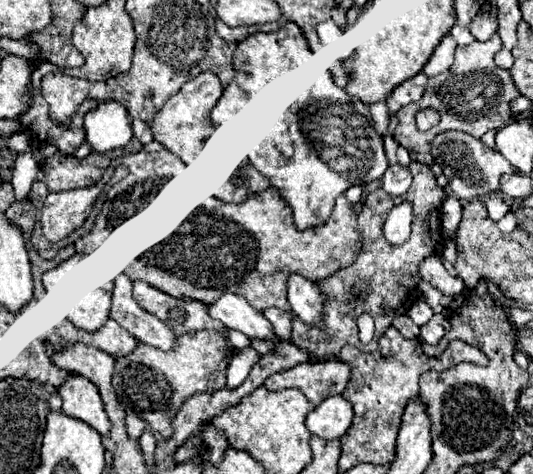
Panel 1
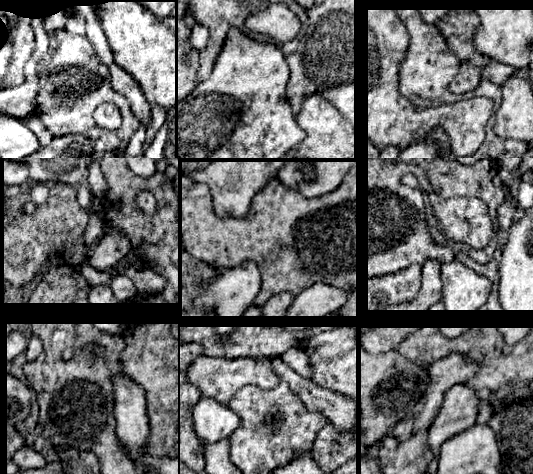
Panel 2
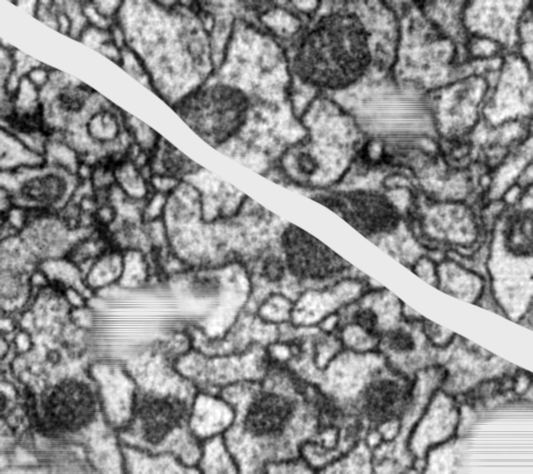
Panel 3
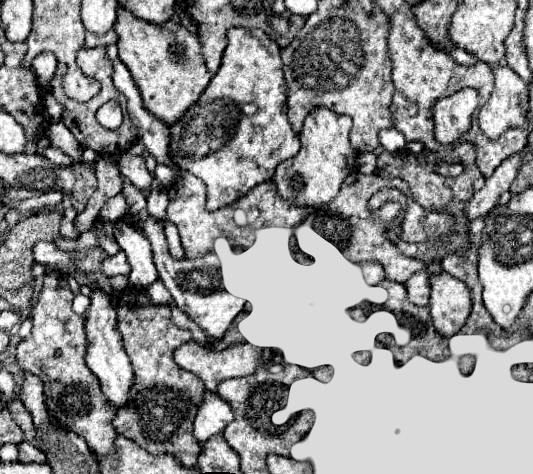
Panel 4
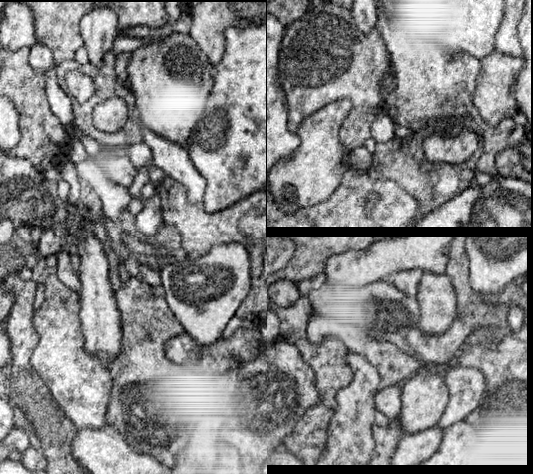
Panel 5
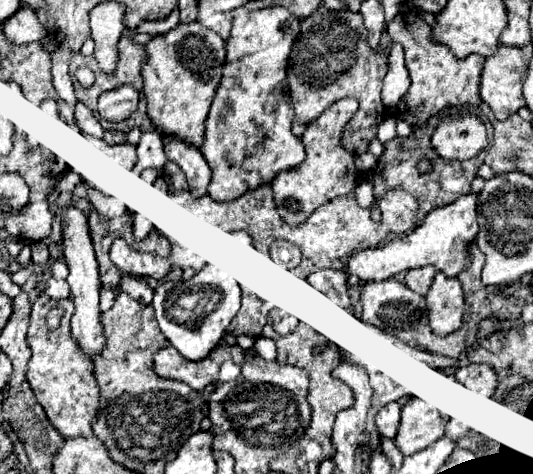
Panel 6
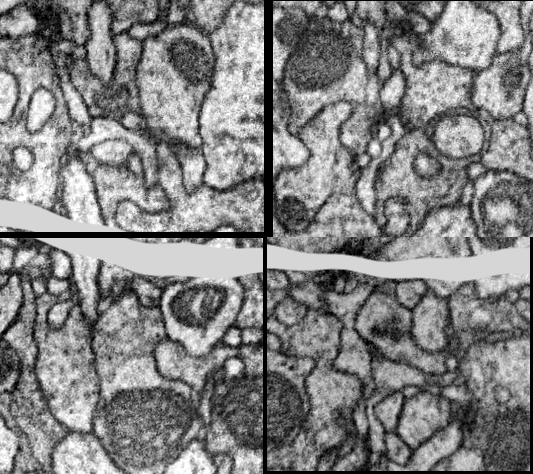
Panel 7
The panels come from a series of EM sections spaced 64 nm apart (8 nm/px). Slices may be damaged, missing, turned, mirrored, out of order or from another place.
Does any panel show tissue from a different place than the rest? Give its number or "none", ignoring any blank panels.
none

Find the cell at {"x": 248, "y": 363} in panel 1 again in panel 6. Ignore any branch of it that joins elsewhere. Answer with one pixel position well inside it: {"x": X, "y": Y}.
{"x": 265, "y": 348}

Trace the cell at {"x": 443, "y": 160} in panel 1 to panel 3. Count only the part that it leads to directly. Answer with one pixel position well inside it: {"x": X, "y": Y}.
{"x": 51, "y": 185}

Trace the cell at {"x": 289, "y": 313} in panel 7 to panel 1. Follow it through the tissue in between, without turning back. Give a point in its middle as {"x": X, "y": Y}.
{"x": 281, "y": 321}

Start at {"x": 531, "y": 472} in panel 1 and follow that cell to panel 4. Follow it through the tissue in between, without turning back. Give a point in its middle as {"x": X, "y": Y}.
{"x": 28, "y": 454}

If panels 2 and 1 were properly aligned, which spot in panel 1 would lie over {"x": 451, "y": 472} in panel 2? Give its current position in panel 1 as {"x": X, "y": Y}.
{"x": 90, "y": 465}

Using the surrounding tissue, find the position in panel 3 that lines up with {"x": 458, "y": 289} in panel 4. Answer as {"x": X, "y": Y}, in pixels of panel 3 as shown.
{"x": 465, "y": 278}

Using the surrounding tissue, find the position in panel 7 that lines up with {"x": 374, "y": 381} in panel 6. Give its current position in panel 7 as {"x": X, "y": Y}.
{"x": 376, "y": 371}

